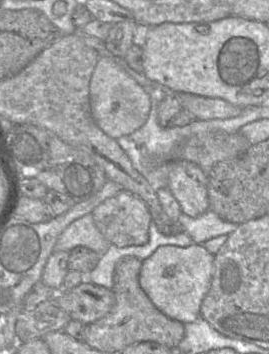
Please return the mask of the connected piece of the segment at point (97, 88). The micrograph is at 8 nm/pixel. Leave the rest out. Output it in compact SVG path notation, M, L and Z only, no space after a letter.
M113 55L99 57L89 84L91 116L109 137L117 139L133 133L146 122L151 100L146 90L113 60Z

